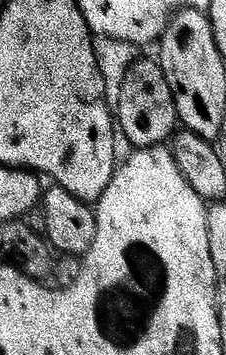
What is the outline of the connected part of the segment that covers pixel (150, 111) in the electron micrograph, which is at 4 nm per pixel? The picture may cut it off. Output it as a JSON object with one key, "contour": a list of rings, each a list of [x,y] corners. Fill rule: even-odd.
{"contour":[[[138,59],[127,74],[115,107],[115,120],[120,135],[128,138],[137,150],[164,145],[178,131],[179,121],[172,90],[156,59]]]}

